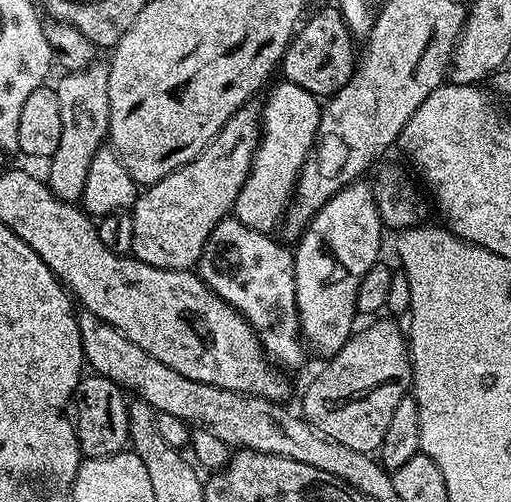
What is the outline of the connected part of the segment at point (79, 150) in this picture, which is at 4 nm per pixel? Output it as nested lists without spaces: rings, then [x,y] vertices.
[[[95,61],[82,71],[70,71],[60,76],[62,79],[55,83],[55,90],[59,97],[59,114],[63,125],[63,134],[59,136],[59,149],[47,161],[49,175],[47,182],[51,193],[68,203],[77,203],[83,193],[83,185],[87,185],[87,173],[91,166],[91,157],[99,153],[99,149],[106,146],[109,134],[109,68],[104,62]]]

